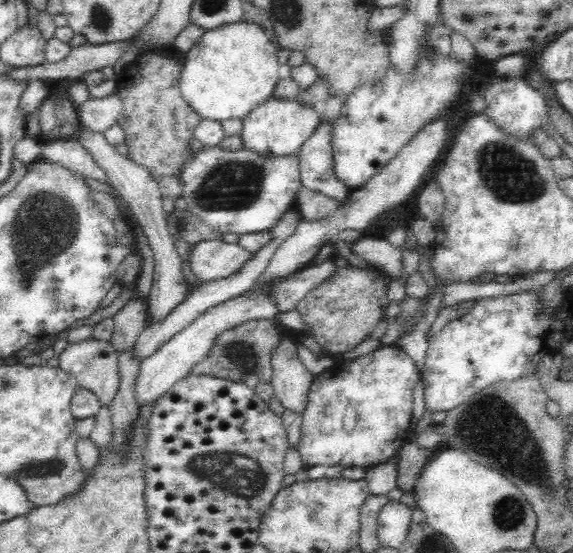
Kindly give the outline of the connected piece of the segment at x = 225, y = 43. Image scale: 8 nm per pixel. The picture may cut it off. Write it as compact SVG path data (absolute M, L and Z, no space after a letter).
M234 22L205 30L200 41L186 52L179 91L200 119L223 122L243 119L273 97L278 78L277 49L262 26Z

